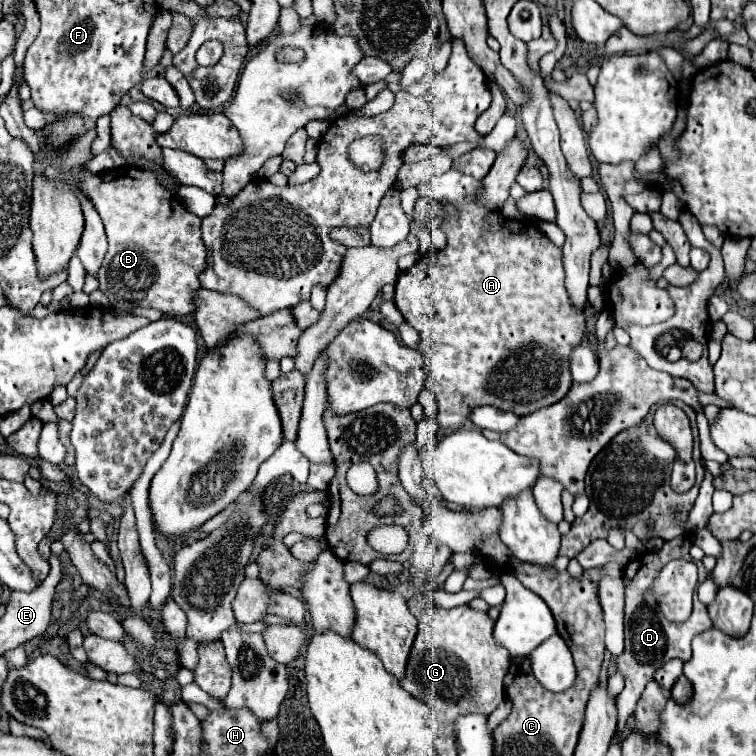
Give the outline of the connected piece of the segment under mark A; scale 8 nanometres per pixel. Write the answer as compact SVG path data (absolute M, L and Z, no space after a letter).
M460 171L432 177L418 187L420 195L440 199L458 213L444 225L446 247L442 251L432 249L428 255L422 255L414 267L402 271L394 297L404 319L420 335L420 351L426 357L426 368L430 372L426 388L436 397L440 429L448 431L466 427L472 409L480 405L492 405L522 417L560 401L572 385L568 361L574 345L584 337L586 323L584 313L572 307L564 287L562 249L536 225L526 221L504 219L500 229L488 229L484 217L492 211L480 205L476 197L478 189L480 181Z

